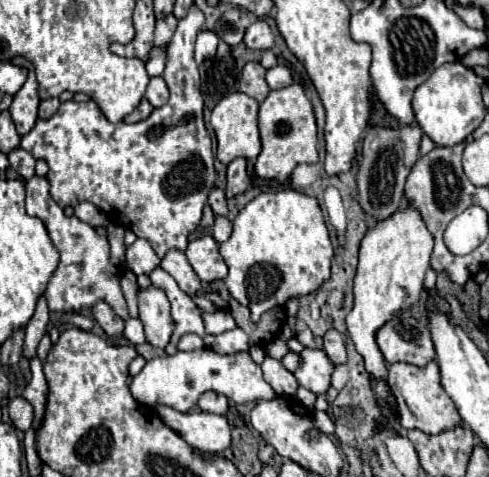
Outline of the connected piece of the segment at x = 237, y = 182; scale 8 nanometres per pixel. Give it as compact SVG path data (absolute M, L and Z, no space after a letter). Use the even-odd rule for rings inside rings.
M234 159L228 165L228 187L226 187L226 197L236 197L238 193L244 193L250 187L250 175L248 175L248 165L246 159Z

